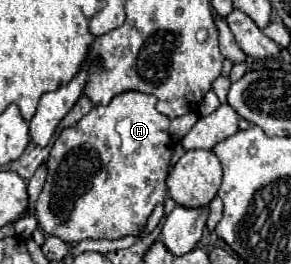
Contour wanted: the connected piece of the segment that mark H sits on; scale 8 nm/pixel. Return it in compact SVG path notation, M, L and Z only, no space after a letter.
M126 91L126 93L116 95L110 101L110 105L106 105L106 107L104 105L94 105L92 111L88 115L84 115L74 127L64 129L58 135L58 139L54 141L52 149L50 149L50 157L46 161L46 167L48 167L46 183L44 183L44 189L42 189L42 193L40 193L38 201L36 201L36 219L38 219L38 225L42 227L42 231L46 235L60 237L68 245L72 241L78 243L82 239L120 239L120 237L126 237L126 235L132 235L132 233L140 233L140 229L146 225L146 219L152 213L152 209L158 203L164 203L164 199L166 199L166 175L168 175L170 157L172 157L172 139L170 139L168 127L170 127L170 119L156 111L156 97L146 95L146 93Z

